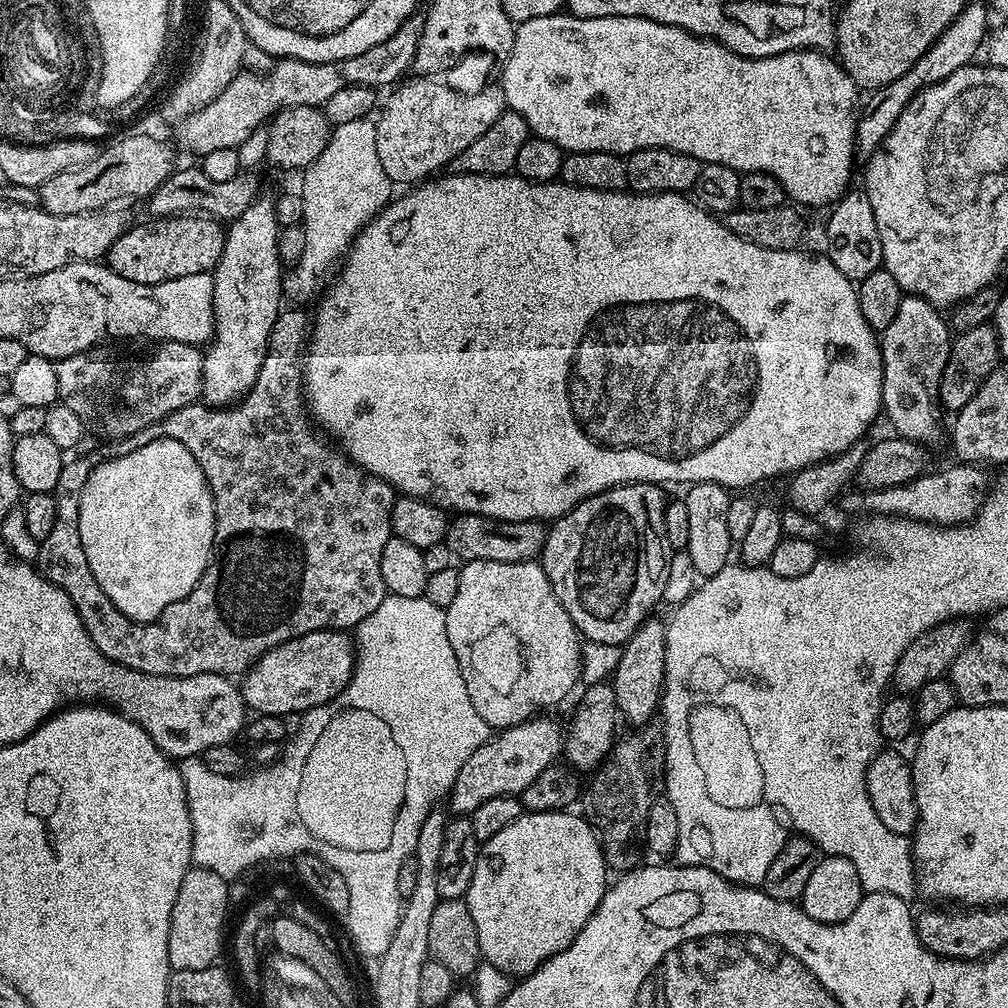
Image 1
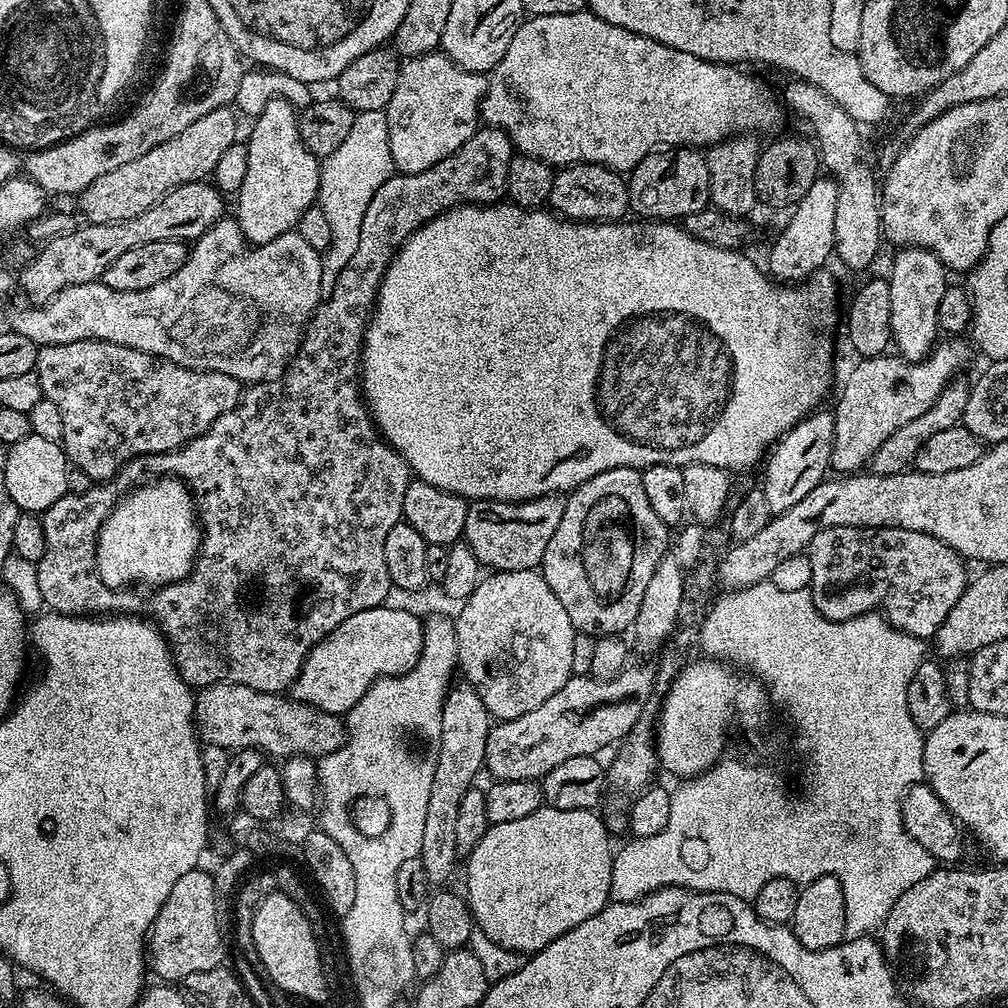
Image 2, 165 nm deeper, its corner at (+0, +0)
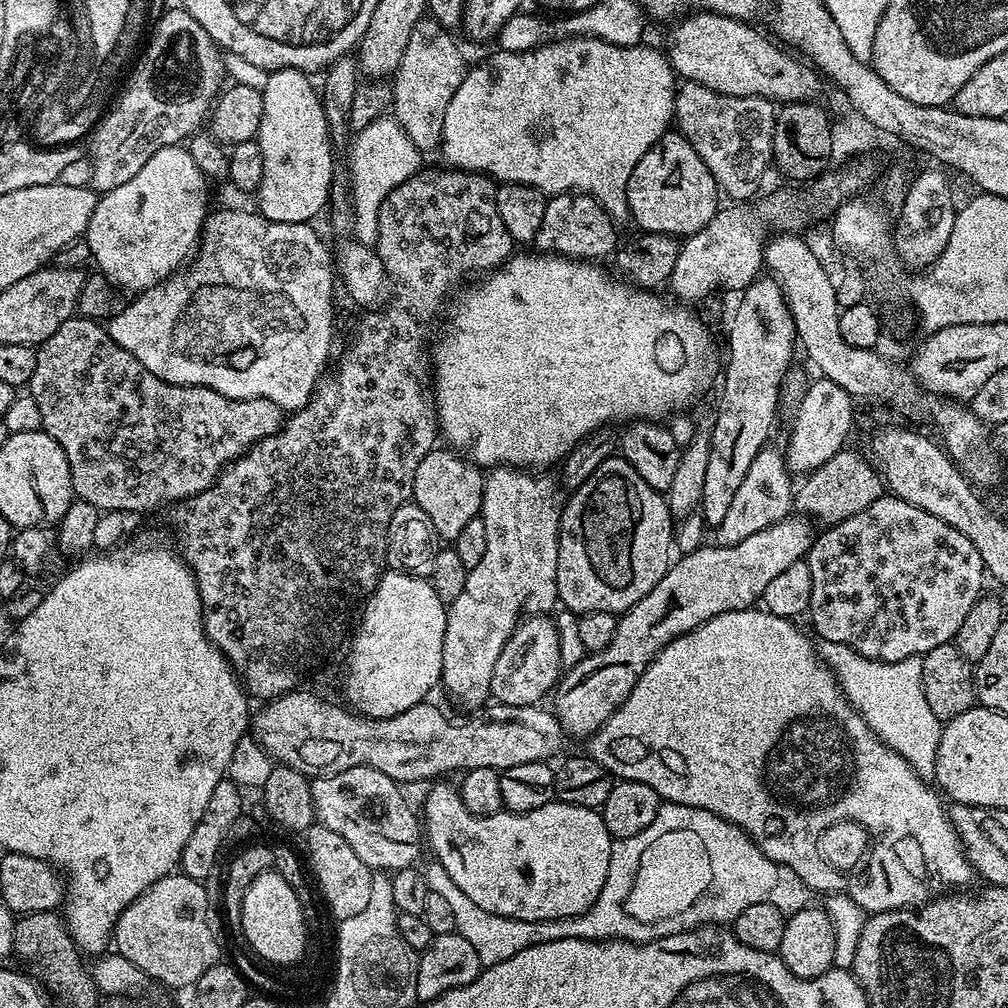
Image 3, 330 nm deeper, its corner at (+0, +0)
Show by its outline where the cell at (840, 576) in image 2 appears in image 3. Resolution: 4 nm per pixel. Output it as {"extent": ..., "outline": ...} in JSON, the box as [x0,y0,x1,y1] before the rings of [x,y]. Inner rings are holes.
{"extent":[806,494,986,662],"outline":[[[891,494],[879,496],[873,504],[866,506],[866,510],[862,510],[842,522],[825,527],[823,531],[821,536],[819,533],[813,539],[812,548],[806,557],[813,579],[813,593],[810,594],[807,611],[810,615],[812,614],[812,624],[816,627],[817,632],[815,635],[817,637],[820,635],[821,641],[830,644],[850,646],[855,652],[865,656],[867,660],[902,662],[911,656],[922,658],[927,652],[934,650],[934,646],[953,643],[958,634],[958,626],[962,626],[966,614],[970,614],[970,606],[974,606],[974,602],[979,600],[985,591],[986,569],[982,562],[982,554],[978,554],[974,542],[970,542],[970,538],[966,538],[966,534],[954,530],[954,526],[946,526],[946,522],[942,522],[942,518],[934,518],[934,514],[926,514],[926,510],[922,510],[918,506],[910,506],[910,502],[897,496]]]}

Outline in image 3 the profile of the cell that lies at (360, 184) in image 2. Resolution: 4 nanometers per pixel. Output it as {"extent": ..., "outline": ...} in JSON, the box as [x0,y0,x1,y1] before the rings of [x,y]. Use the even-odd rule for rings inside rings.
{"extent":[346,114,422,246],"outline":[[[392,114],[379,116],[377,120],[370,122],[370,126],[359,129],[351,137],[346,151],[348,151],[348,176],[352,179],[352,184],[350,183],[350,232],[359,244],[372,246],[378,238],[378,214],[382,210],[382,202],[386,194],[390,194],[390,190],[402,186],[402,182],[416,175],[421,167],[422,152],[414,146],[414,142],[410,142],[406,130],[402,130],[402,126]]]}

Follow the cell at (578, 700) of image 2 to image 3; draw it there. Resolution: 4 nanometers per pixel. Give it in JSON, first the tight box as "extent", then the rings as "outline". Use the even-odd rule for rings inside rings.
{"extent":[554,514,814,738],"outline":[[[789,514],[785,520],[774,522],[774,526],[768,526],[766,530],[758,530],[758,534],[750,534],[750,538],[742,538],[742,542],[734,546],[702,546],[693,552],[683,553],[679,557],[681,560],[677,559],[669,567],[668,573],[658,582],[658,586],[654,586],[654,590],[650,590],[650,594],[646,594],[642,602],[635,604],[617,619],[610,646],[606,646],[601,652],[587,653],[561,675],[554,689],[554,715],[560,721],[560,727],[569,737],[591,738],[620,709],[622,702],[626,702],[630,690],[634,690],[638,678],[648,669],[650,661],[671,640],[677,640],[682,634],[692,632],[718,614],[753,607],[763,597],[766,586],[773,582],[782,570],[803,561],[812,548],[812,527],[814,524],[809,517],[803,514]]]}

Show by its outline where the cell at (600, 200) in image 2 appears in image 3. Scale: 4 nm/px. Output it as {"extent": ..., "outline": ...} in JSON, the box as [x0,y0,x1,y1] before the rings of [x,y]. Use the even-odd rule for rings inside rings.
{"extent":[534,192,617,262],"outline":[[[563,192],[549,199],[534,244],[544,254],[555,253],[569,260],[600,262],[603,256],[611,257],[617,251],[616,228],[617,221],[594,197],[586,192]]]}

